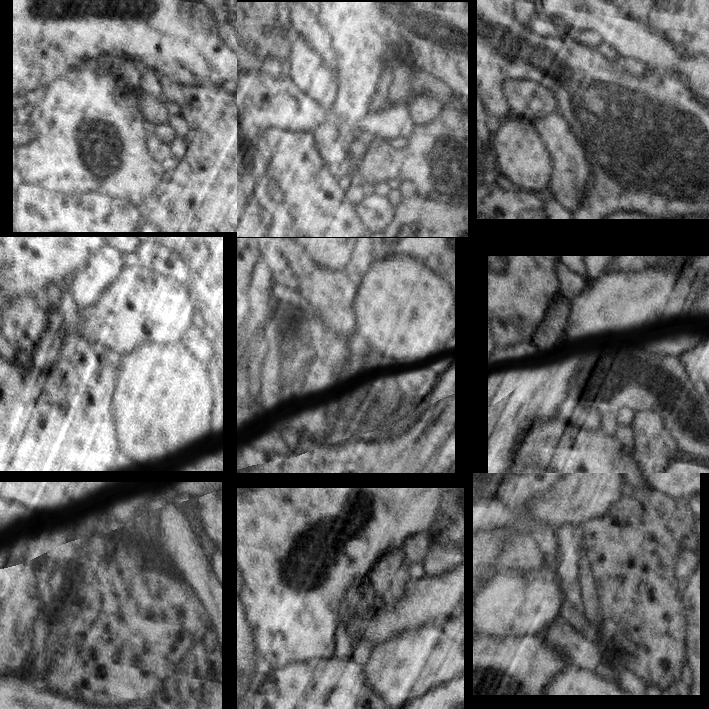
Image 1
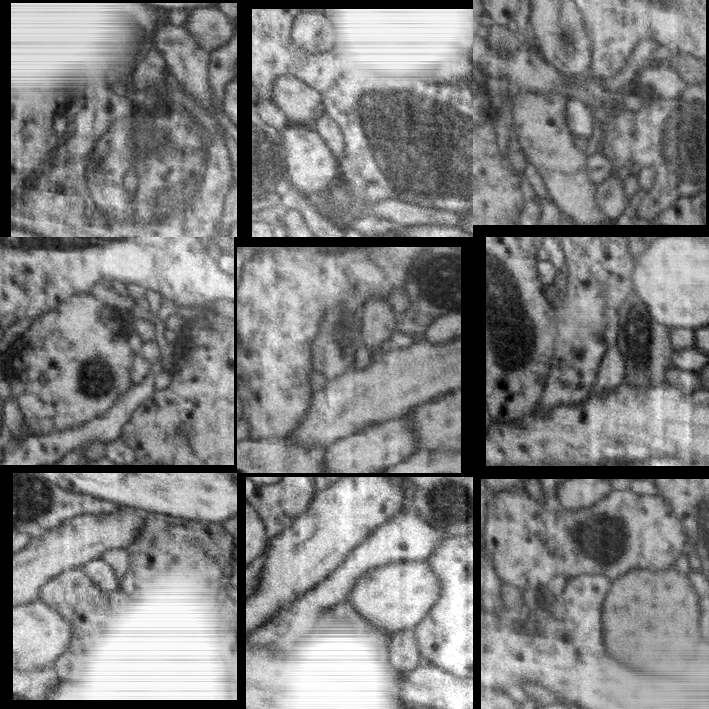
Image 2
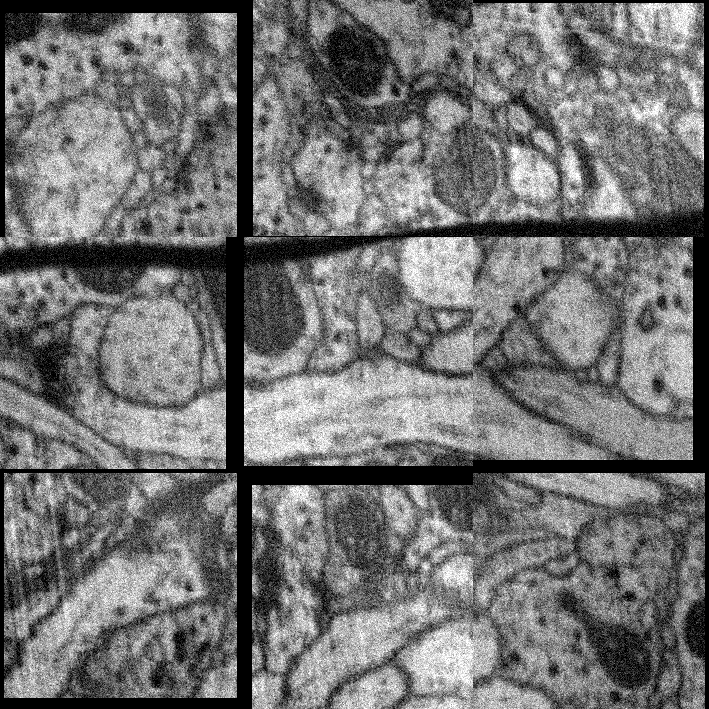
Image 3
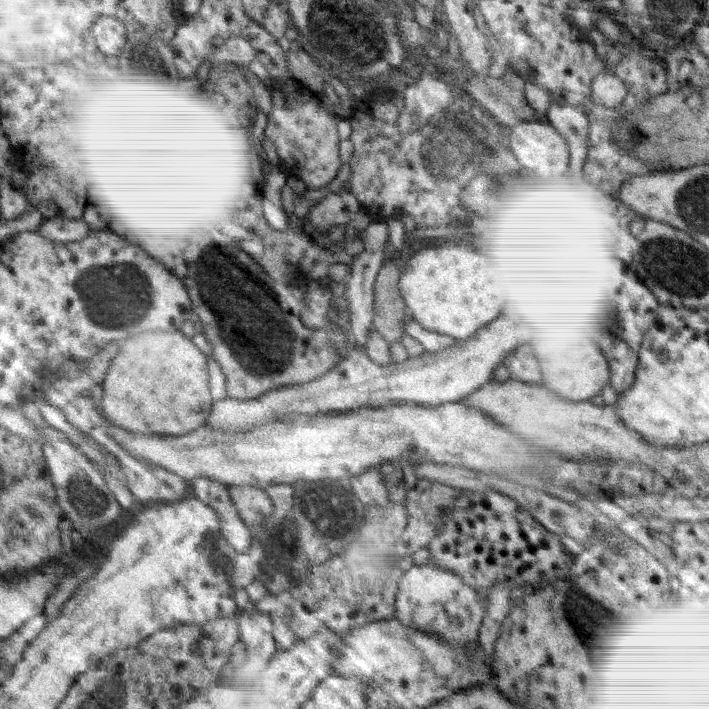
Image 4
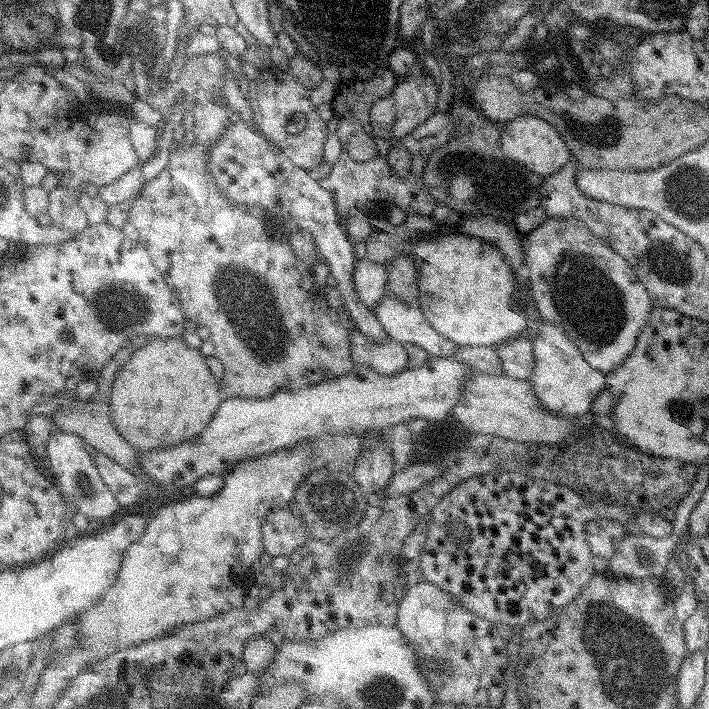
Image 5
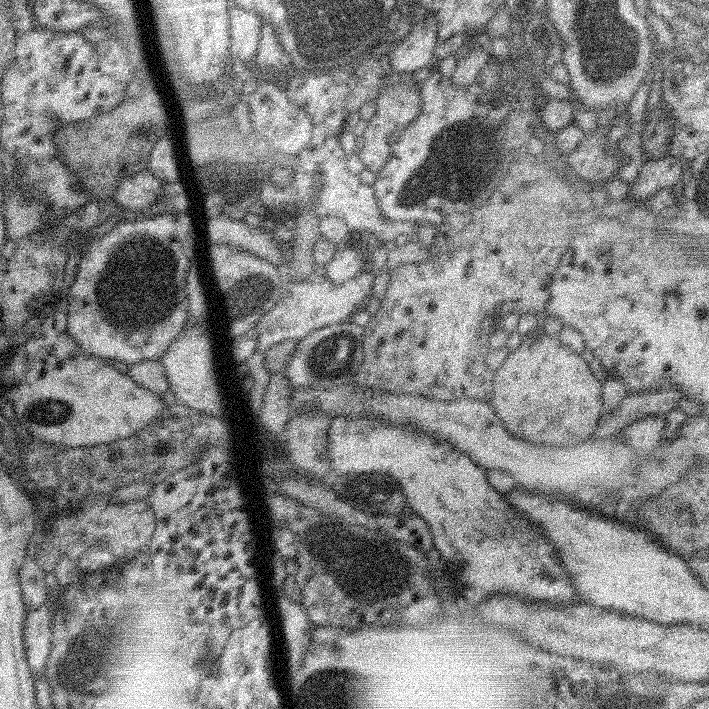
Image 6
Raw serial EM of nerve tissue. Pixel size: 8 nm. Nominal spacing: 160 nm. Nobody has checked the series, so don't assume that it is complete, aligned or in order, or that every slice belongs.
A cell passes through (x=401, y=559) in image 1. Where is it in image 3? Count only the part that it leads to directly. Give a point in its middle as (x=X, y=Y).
(x=399, y=511)

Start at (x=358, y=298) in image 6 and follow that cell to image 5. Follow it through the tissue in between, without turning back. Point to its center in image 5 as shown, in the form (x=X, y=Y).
(x=405, y=322)

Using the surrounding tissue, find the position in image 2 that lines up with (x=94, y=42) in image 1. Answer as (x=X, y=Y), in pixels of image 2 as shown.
(x=89, y=266)

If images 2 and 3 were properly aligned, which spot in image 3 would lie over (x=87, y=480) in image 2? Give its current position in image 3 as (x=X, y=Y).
(x=542, y=478)

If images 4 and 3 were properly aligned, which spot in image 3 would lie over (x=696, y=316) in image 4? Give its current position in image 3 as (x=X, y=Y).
(x=677, y=269)

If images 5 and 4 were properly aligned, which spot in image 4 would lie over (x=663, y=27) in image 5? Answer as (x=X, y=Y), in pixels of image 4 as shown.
(x=674, y=33)

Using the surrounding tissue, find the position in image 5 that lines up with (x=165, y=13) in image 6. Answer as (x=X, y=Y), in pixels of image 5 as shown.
(x=505, y=1)

